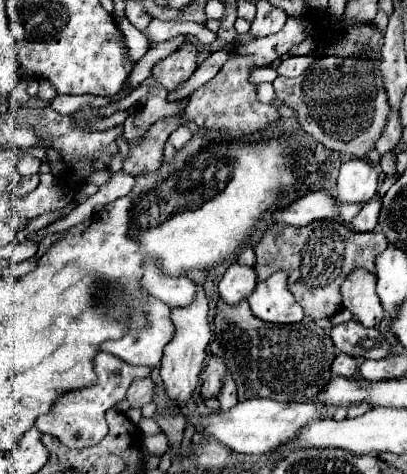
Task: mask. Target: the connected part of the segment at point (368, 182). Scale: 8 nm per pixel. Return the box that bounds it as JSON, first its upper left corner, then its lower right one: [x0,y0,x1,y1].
[335,159,377,203]

